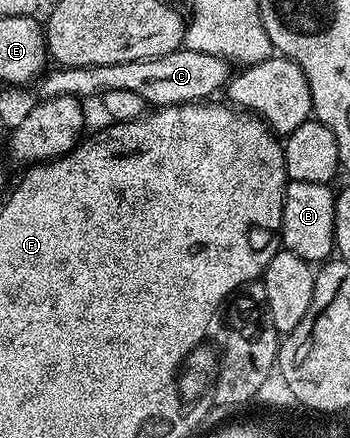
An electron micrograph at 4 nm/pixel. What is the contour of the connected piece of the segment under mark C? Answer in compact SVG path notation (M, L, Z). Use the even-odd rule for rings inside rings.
M183 46L175 52L150 58L149 60L135 60L121 64L90 64L78 68L53 67L45 71L35 81L37 97L49 100L59 96L103 97L110 90L130 90L130 94L138 94L145 105L168 108L171 104L194 104L207 101L216 91L223 89L230 79L230 65L228 61L212 54L198 54L198 50L190 50Z

